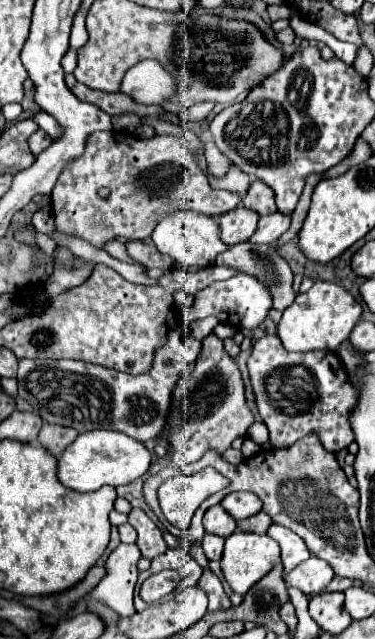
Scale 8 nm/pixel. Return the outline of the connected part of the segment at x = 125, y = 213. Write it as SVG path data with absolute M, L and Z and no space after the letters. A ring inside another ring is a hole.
M117 130L93 132L87 138L85 154L65 166L51 192L57 232L83 238L95 248L103 248L117 236L143 240L151 236L163 218L177 210L221 216L237 208L239 202L239 194L213 190L209 186L207 176L189 152L185 140L171 134L143 140ZM101 188L109 188L107 198L99 196Z

